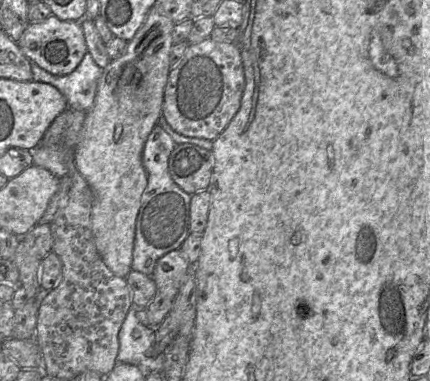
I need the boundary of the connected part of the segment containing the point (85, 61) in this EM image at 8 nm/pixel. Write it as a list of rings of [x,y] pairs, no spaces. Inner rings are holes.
[[[87,51],[79,65],[69,74],[54,75],[31,62],[33,80],[56,87],[65,97],[68,108],[85,114],[94,103],[102,68]]]

